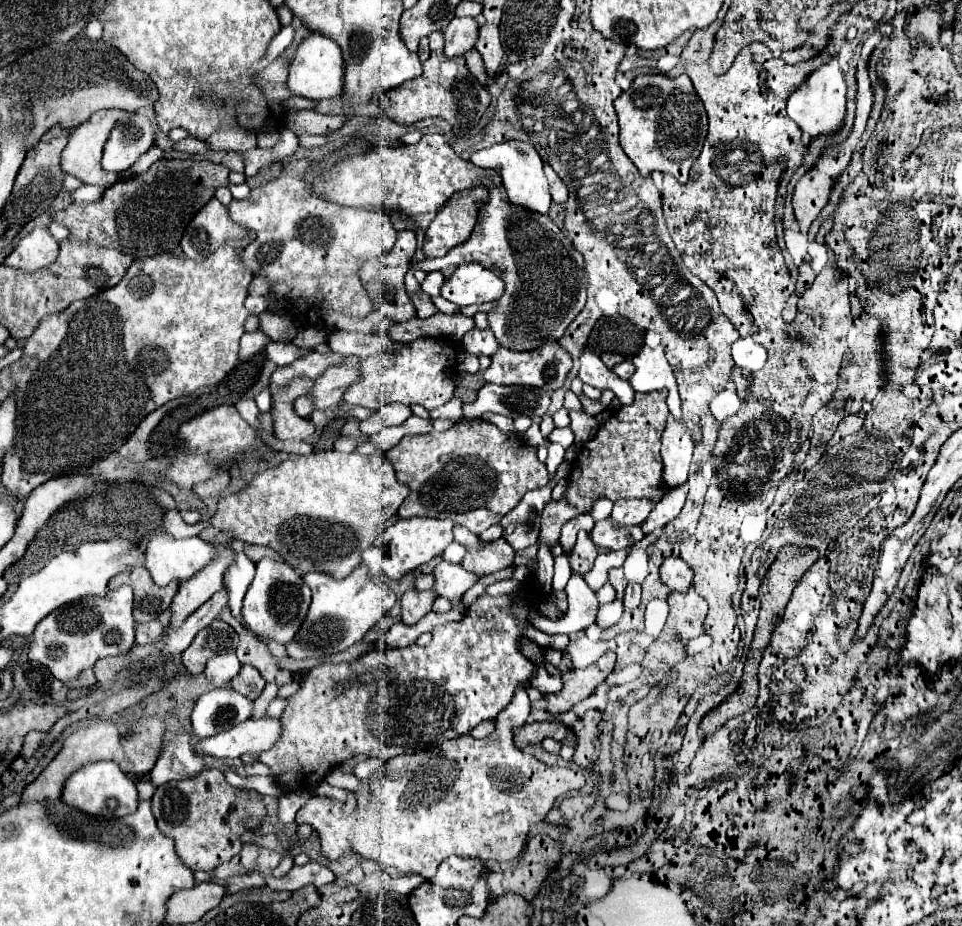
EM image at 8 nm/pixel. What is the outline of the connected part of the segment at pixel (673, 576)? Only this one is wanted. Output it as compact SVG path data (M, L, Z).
M670 555L664 559L660 567L660 577L662 581L672 589L672 591L688 591L694 579L694 571L690 571L690 565L676 555Z

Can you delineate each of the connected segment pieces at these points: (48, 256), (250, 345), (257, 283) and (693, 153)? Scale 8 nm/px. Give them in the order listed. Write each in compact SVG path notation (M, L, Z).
M36 227L18 241L14 251L4 259L4 265L36 271L48 267L58 257L58 241L50 235L48 227Z
M256 331L256 333L246 333L242 339L240 339L240 361L248 361L250 357L254 357L258 351L262 351L268 343L268 335L264 335L262 331Z
M254 275L250 287L248 287L248 293L250 295L268 295L270 293L270 281L266 281L264 277L260 275Z
M638 75L630 89L614 101L614 107L620 121L620 145L638 171L642 175L650 175L652 171L670 173L680 183L686 183L688 171L698 159L708 133L706 109L690 77Z

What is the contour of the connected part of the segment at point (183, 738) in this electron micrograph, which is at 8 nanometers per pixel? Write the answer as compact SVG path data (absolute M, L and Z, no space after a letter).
M182 729L176 733L172 743L166 745L162 755L158 757L158 761L150 773L150 783L154 787L160 787L162 783L168 783L168 781L176 781L176 779L180 781L180 779L194 777L202 769L206 769L204 761L192 753L190 733L186 729Z

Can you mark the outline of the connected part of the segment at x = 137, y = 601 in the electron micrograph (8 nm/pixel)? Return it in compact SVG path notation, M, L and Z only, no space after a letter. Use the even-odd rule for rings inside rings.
M132 567L130 571L116 575L110 579L108 589L118 589L120 585L130 585L134 589L134 619L138 623L158 619L170 607L178 591L178 581L158 587L146 567Z

